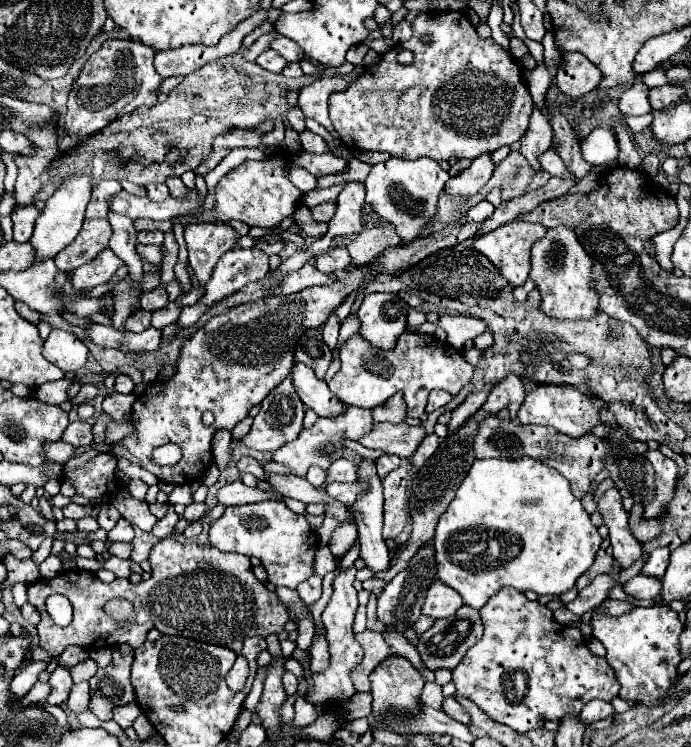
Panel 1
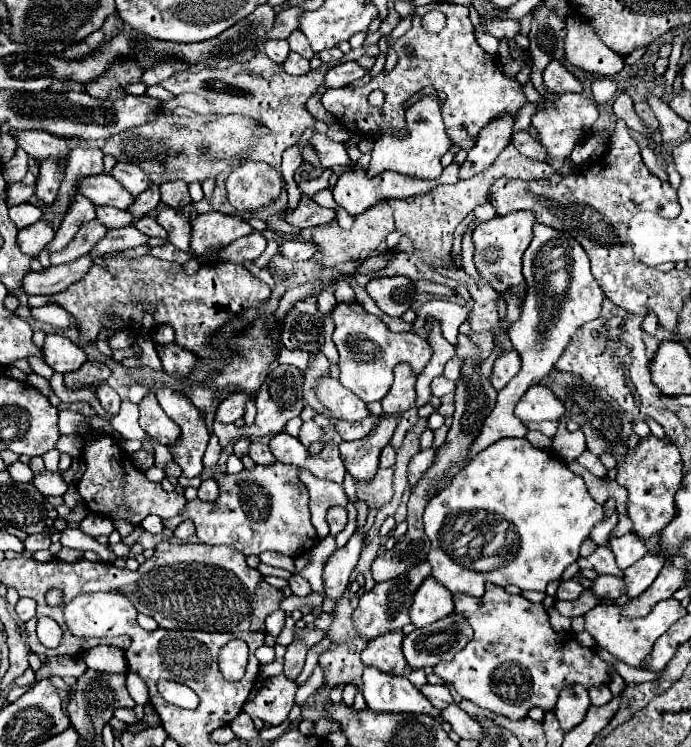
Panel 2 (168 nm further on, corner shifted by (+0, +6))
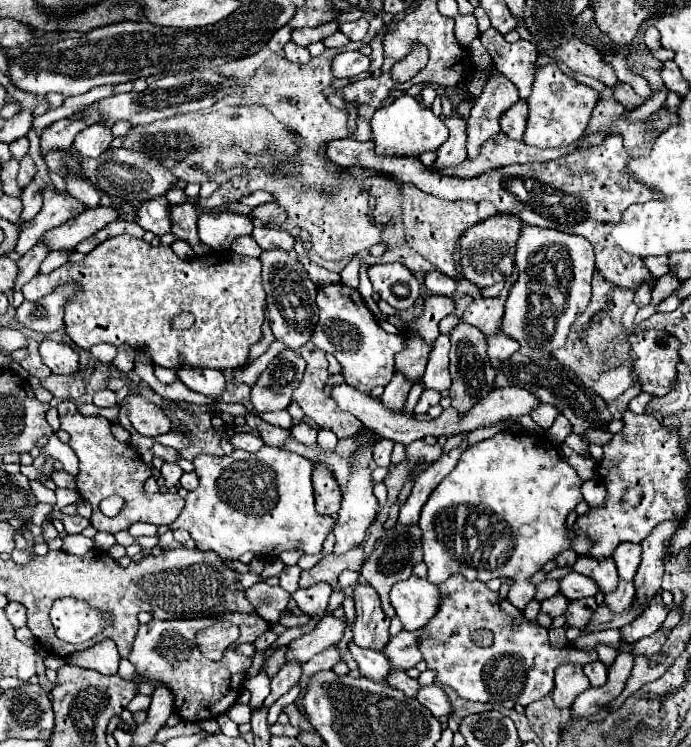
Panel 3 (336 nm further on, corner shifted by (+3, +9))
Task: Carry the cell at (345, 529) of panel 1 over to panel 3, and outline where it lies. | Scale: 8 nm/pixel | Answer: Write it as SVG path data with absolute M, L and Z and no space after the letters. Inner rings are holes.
M322 461L314 463L312 483L314 483L314 495L316 495L316 511L320 515L334 517L340 509L342 491L340 491L340 487L326 463L322 463Z

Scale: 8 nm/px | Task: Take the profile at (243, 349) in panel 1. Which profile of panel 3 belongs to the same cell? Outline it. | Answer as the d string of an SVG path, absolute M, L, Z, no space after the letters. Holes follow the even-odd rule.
M128 395L124 397L122 405L128 409L128 419L140 435L158 437L170 431L170 419L166 413L142 395Z

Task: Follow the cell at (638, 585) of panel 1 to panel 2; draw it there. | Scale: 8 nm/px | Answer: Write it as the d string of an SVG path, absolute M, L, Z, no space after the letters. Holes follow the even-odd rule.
M599 576L593 582L593 590L599 598L617 600L623 596L623 576Z

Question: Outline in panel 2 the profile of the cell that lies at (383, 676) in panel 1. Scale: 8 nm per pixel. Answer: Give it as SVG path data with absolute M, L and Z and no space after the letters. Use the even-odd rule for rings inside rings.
M389 632L379 638L369 640L367 648L361 652L361 660L365 666L375 666L385 674L405 674L409 670L407 660L403 658L403 634Z

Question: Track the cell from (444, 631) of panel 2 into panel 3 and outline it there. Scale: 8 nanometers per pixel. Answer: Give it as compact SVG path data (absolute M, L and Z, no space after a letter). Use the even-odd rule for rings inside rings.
M400 631L396 637L388 641L388 645L382 649L382 653L388 657L394 669L408 671L418 661L422 661L422 653L418 651L418 637L420 631Z

